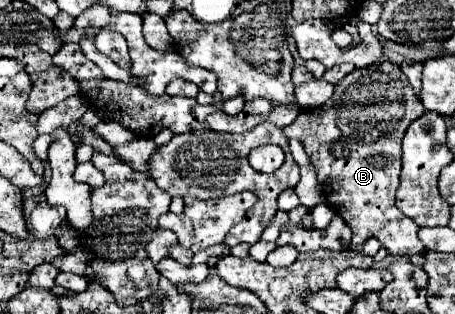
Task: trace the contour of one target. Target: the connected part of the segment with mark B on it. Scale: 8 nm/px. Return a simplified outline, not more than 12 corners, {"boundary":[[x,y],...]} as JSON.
{"boundary":[[393,60],[357,68],[299,138],[351,248],[421,264],[397,208],[401,140],[425,112]]}

